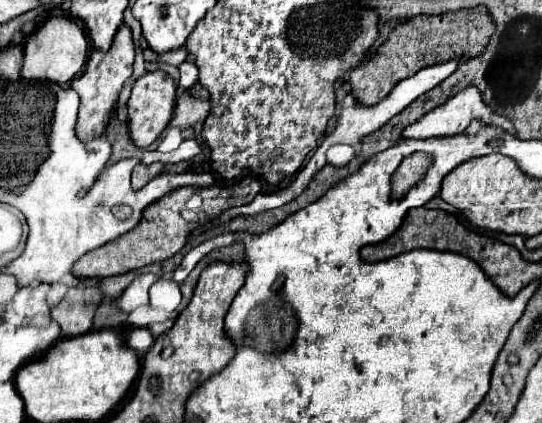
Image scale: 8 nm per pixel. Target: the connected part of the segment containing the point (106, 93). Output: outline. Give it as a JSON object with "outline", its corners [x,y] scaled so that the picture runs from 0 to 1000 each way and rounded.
{"outline":[[[229,54],[218,69],[207,111],[196,125],[170,121],[155,173],[144,177],[129,196],[148,220],[148,234],[151,234],[148,281],[144,281],[144,300],[140,300],[140,314],[144,314],[148,329],[159,329],[162,333],[162,329],[185,319],[196,305],[199,281],[203,281],[203,272],[214,258],[214,239],[218,239],[221,210],[232,196],[232,187],[244,177],[244,154],[247,154],[247,102],[244,102],[244,78],[236,69],[236,59]]]}

